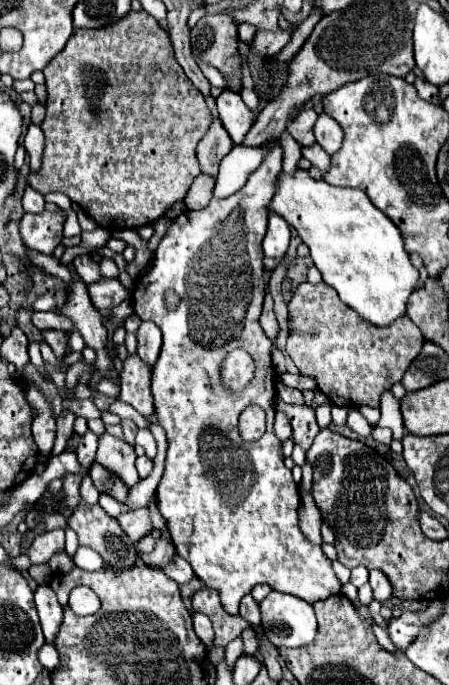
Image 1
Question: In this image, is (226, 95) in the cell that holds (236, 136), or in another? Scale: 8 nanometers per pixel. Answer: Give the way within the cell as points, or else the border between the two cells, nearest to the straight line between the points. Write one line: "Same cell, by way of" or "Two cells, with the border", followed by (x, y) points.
Same cell, by way of (234, 104)

